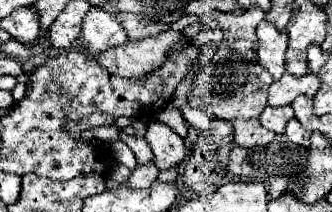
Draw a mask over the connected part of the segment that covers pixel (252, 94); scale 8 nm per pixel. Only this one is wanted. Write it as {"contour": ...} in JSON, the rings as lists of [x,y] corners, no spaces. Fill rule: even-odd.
{"contour":[[[261,23],[253,25],[253,41],[239,41],[239,39],[231,39],[226,43],[226,61],[245,62],[245,63],[213,63],[209,67],[203,67],[201,73],[193,79],[191,91],[187,93],[187,105],[189,107],[199,107],[203,111],[211,111],[217,117],[225,117],[225,121],[229,121],[233,125],[233,139],[239,147],[251,149],[251,147],[263,147],[269,141],[275,139],[273,131],[267,131],[261,127],[259,123],[259,115],[267,105],[267,89],[273,83],[273,77],[267,69],[263,69],[261,65],[255,65],[258,57],[255,50],[249,48],[244,49],[243,43],[259,43],[257,39],[257,27]]]}

